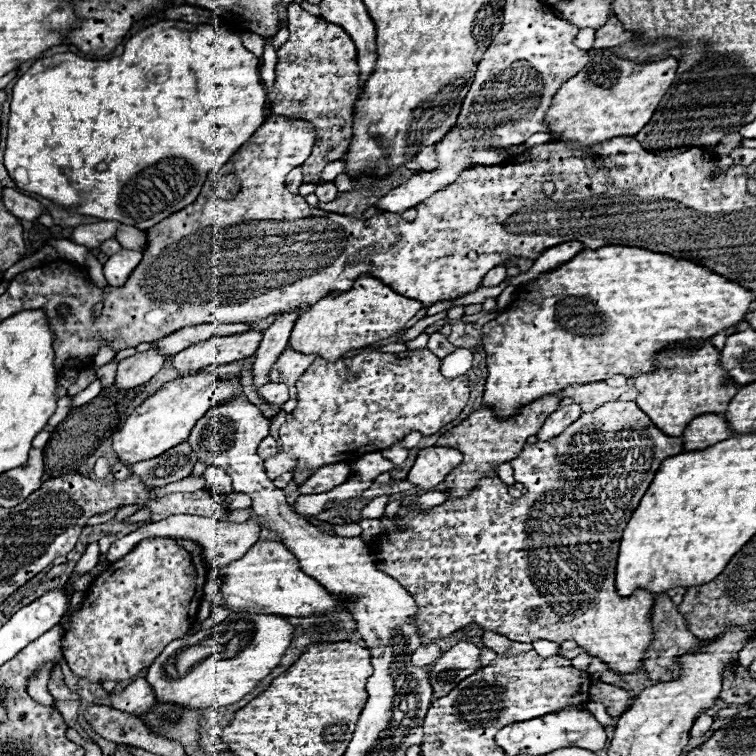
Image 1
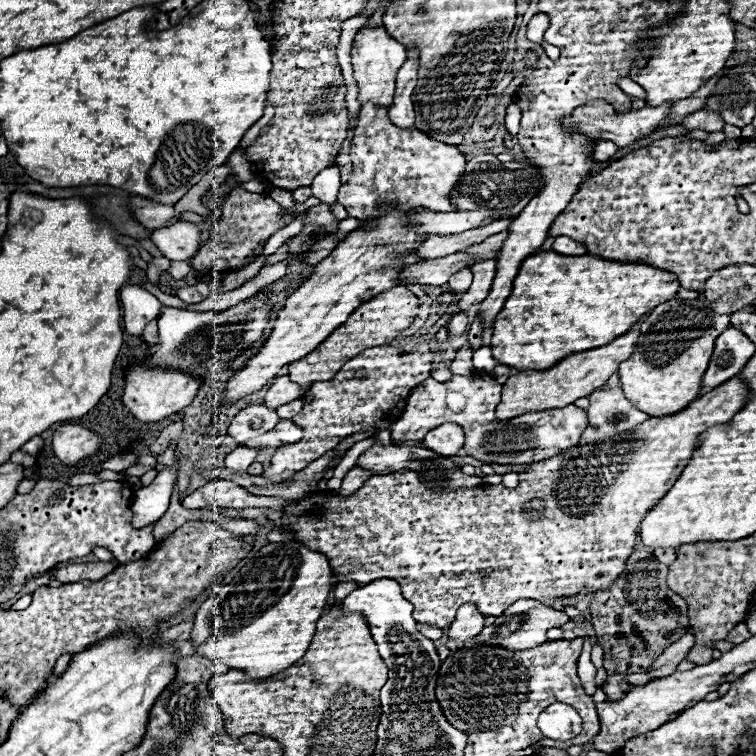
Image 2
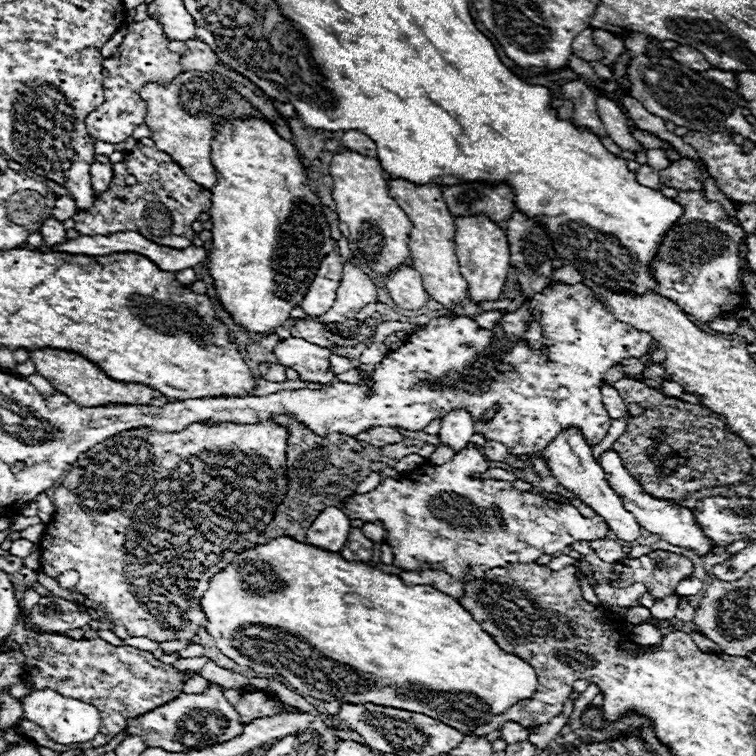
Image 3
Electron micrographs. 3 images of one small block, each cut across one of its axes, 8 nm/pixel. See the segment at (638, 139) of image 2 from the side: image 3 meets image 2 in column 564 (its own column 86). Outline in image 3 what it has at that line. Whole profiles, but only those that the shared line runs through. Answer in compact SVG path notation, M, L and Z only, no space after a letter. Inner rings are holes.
M146 18L142 22L130 24L114 56L104 60L104 102L86 116L86 128L92 138L108 144L118 144L130 138L134 128L140 126L146 116L146 104L138 96L140 86L148 82L168 84L172 78L176 78L176 74L182 72L178 60L180 56L168 50L168 38L156 20Z

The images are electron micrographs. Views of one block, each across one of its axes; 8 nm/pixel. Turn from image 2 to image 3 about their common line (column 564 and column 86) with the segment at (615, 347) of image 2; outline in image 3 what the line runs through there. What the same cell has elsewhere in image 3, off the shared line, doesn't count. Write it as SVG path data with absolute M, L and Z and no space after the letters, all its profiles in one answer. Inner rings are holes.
M34 348L34 350L28 350L28 354L36 366L36 374L50 380L58 392L72 398L72 402L76 402L78 406L102 406L108 402L114 402L114 404L150 404L150 400L152 400L150 386L112 380L110 376L106 376L106 372L102 368L98 368L94 362L90 362L88 358L84 358L76 352L58 350L58 348Z

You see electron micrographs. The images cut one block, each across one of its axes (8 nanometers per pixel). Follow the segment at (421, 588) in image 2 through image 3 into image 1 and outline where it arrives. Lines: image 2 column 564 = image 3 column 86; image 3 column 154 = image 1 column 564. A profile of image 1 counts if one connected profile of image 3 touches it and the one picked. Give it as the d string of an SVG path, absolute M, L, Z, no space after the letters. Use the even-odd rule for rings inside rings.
M606 402L604 406L596 408L594 412L582 414L560 436L556 436L548 442L538 440L536 444L524 446L524 450L518 454L518 458L514 458L510 462L514 468L514 480L522 482L526 486L526 494L522 494L520 498L512 498L508 494L508 486L500 478L482 478L480 486L468 498L450 498L444 504L430 508L426 514L412 512L402 506L400 516L406 522L406 530L398 530L396 526L392 526L392 520L384 516L382 524L386 530L378 540L378 550L372 550L376 556L378 570L384 570L388 576L396 578L400 582L400 586L404 586L414 596L416 606L420 610L416 616L416 624L418 624L422 636L426 636L426 638L446 638L468 624L478 624L484 630L502 634L514 642L524 642L524 644L532 644L534 640L550 640L556 644L562 644L564 640L574 640L580 648L586 650L586 654L596 656L602 662L606 662L612 672L634 674L642 668L644 650L648 650L648 646L652 644L652 622L648 622L648 614L652 614L654 594L648 590L636 590L628 598L622 598L616 594L614 570L616 570L616 560L618 560L618 546L620 546L622 530L626 528L640 498L648 490L662 460L676 456L680 452L682 452L682 438L662 434L652 424L652 420L636 406L636 402Z

